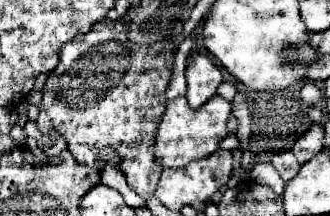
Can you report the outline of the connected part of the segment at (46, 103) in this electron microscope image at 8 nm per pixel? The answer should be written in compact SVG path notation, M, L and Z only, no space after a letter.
M122 16L122 18L118 18L118 20L108 20L108 18L104 18L104 20L96 22L88 34L76 36L74 40L70 40L68 44L62 46L62 50L60 50L60 64L50 72L50 76L48 76L48 80L46 80L46 84L44 84L44 90L42 90L42 104L40 104L40 114L38 114L36 126L38 126L38 130L40 130L42 134L50 132L50 128L58 128L58 134L66 140L66 146L68 146L68 150L72 152L72 156L78 160L78 164L86 164L86 166L96 168L96 170L104 170L106 164L116 166L120 172L124 172L124 176L130 176L130 178L126 178L126 180L128 180L128 186L130 186L140 198L148 200L148 198L154 196L154 188L156 188L156 184L158 184L158 180L160 180L160 172L162 172L162 166L156 164L156 160L152 158L152 156L154 156L152 146L154 146L154 134L156 134L158 122L160 122L160 118L162 118L162 114L164 114L164 108L166 108L166 88L168 88L168 82L170 82L170 76L172 76L172 68L174 68L174 54L176 54L180 42L190 36L192 28L194 28L196 22L200 22L200 20L196 20L196 18L192 16L192 18L184 24L184 30L182 30L178 36L166 38L164 42L156 42L156 44L152 44L152 46L130 42L130 38L128 38L130 20L132 20L130 16Z

